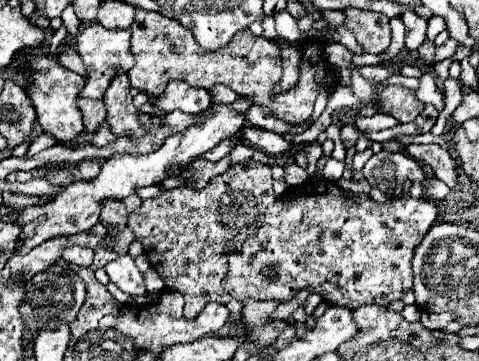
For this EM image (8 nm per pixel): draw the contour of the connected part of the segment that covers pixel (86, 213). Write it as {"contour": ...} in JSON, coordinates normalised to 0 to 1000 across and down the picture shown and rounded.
{"contour":[[[497,269],[489,285],[480,291],[451,291],[447,313],[434,319],[422,341],[380,363],[380,368],[367,368],[367,374],[355,374],[342,385],[342,396],[334,402],[334,413],[317,418],[317,424],[296,424],[296,429],[276,429],[276,424],[259,424],[259,429],[238,429],[230,440],[221,440],[213,452],[213,479],[196,496],[196,501],[175,501],[175,496],[154,496],[134,535],[117,540],[109,557],[92,562],[92,568],[79,568],[79,573],[54,573],[50,584],[42,584],[42,601],[38,601],[38,618],[42,629],[50,629],[58,612],[84,601],[84,596],[96,596],[96,612],[88,612],[79,629],[75,629],[75,645],[67,662],[54,662],[33,701],[58,701],[63,690],[71,690],[75,679],[84,679],[88,668],[96,662],[109,662],[109,657],[125,657],[125,651],[150,651],[150,645],[167,645],[167,640],[180,640],[188,634],[200,612],[205,612],[205,596],[209,596],[209,579],[213,579],[213,557],[217,551],[259,551],[267,540],[280,540],[292,518],[309,518],[309,512],[330,512],[338,507],[342,496],[355,490],[359,468],[372,463],[372,468],[384,468],[397,457],[397,446],[405,446],[409,435],[426,429],[430,418],[438,418],[443,407],[451,407],[463,385],[472,380],[484,380],[493,363],[501,363],[509,352],[509,307],[526,291],[522,274],[509,274],[509,269]]]}

